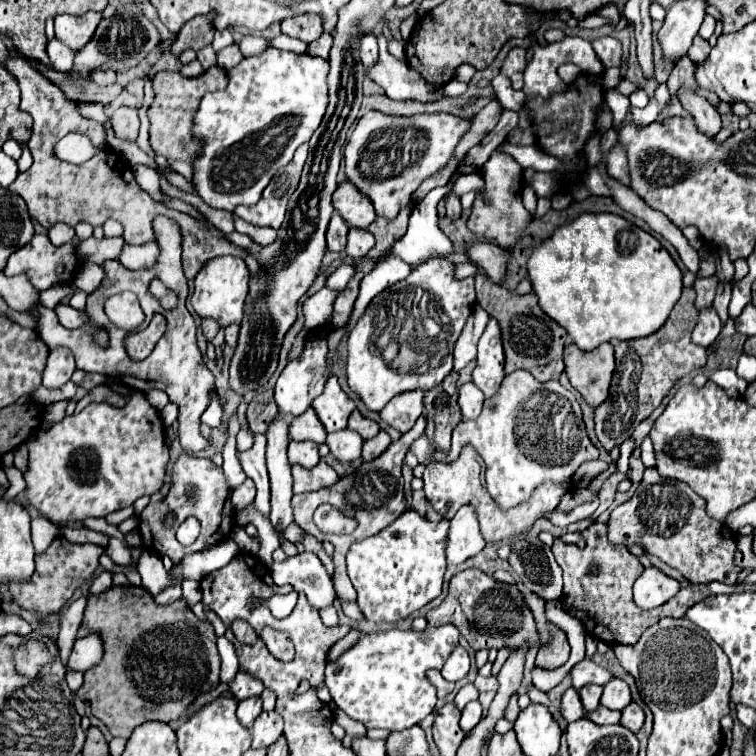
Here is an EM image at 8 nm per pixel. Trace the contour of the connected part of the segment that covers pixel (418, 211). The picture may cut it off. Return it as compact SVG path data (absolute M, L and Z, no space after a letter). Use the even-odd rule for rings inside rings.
M452 178L444 188L434 188L420 204L414 206L406 236L400 238L384 258L398 256L406 264L416 264L428 258L430 254L446 256L452 252L452 242L438 228L438 216L436 216L436 204L444 194L448 194L451 183Z

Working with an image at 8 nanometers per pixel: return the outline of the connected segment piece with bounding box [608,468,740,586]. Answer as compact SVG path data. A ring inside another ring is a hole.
M648 468L636 494L612 510L608 540L612 544L642 546L646 552L676 568L692 584L724 582L732 586L740 574L740 568L734 564L736 540L732 530L724 522L708 518L706 502L690 486L662 478L656 468Z

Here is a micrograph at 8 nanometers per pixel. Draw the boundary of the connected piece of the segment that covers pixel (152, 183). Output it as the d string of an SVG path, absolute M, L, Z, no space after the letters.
M132 166L132 172L134 172L136 182L142 186L142 190L146 190L158 204L166 206L162 186L160 186L160 176L156 174L156 170L146 168L146 166Z

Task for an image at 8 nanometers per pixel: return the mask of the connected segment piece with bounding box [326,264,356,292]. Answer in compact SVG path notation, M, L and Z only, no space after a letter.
M342 264L332 276L328 276L328 282L326 282L326 286L328 288L332 288L332 290L344 290L346 288L346 284L348 284L348 280L352 278L352 274L356 272L356 266L348 266L348 264Z

